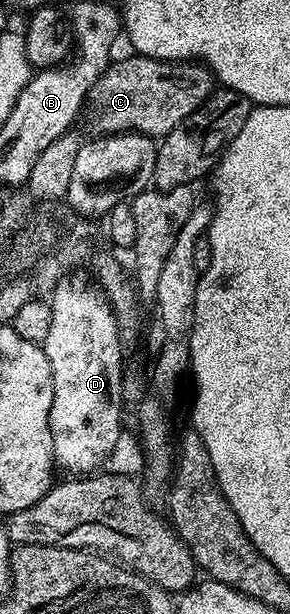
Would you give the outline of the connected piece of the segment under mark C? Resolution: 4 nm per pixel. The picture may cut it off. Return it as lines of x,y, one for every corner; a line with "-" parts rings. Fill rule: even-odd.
129,54
123,60
110,63
97,80
89,92
85,117
97,134
139,132
164,138
202,107
214,91
215,77
200,62
152,60
149,56

